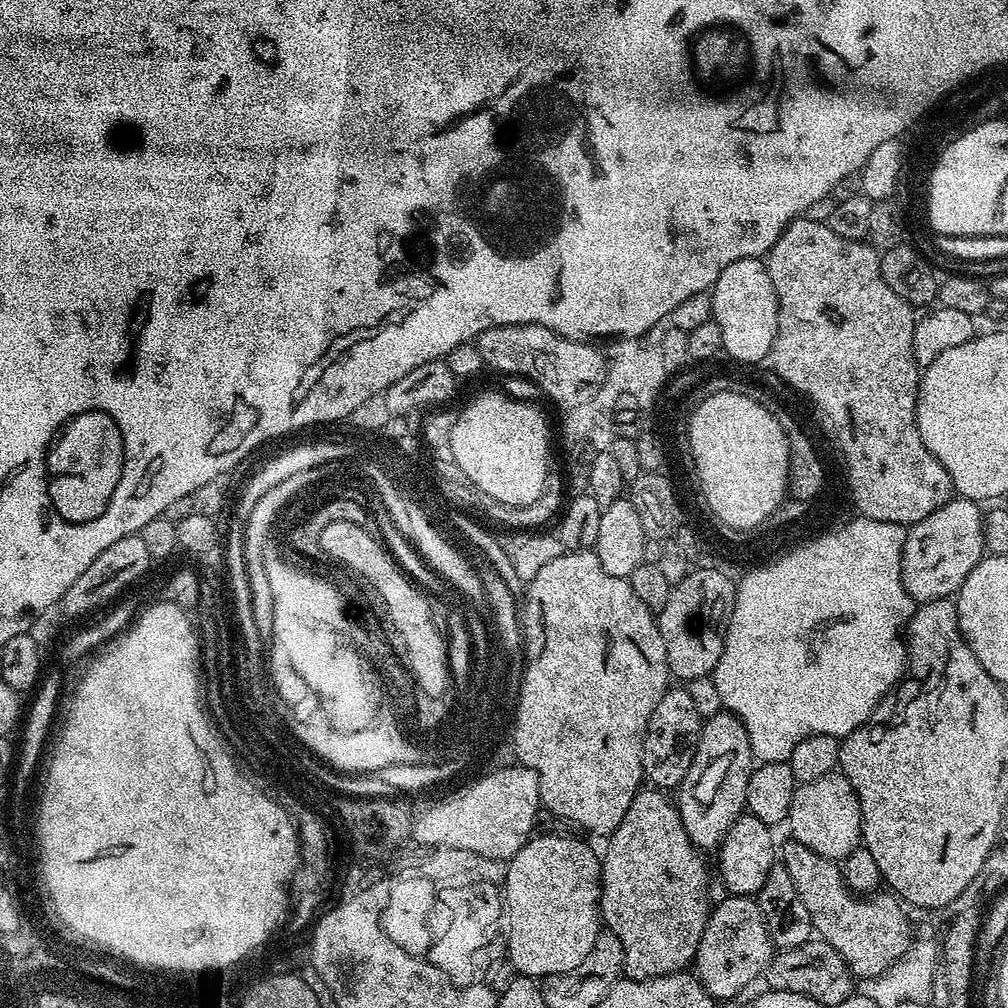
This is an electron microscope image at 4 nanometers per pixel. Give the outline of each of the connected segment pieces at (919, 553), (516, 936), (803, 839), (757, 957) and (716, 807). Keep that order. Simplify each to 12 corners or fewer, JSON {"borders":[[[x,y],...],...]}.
{"borders":[[[947,500],[905,534],[902,586],[955,597],[985,555],[977,501]],[[536,834],[507,861],[506,959],[543,978],[602,931],[601,857]],[[833,774],[797,787],[786,828],[840,862],[861,847],[860,803]],[[752,896],[708,914],[694,975],[732,1000],[774,955]],[[722,710],[701,723],[674,803],[690,842],[719,849],[746,808],[754,757]]]}

